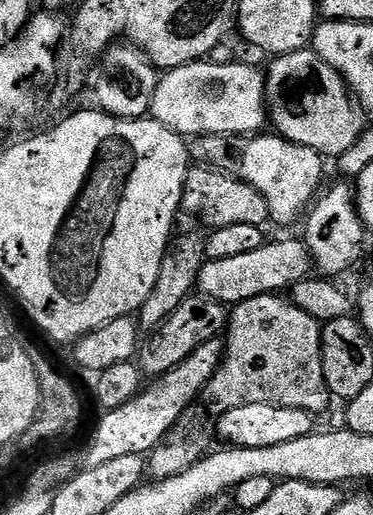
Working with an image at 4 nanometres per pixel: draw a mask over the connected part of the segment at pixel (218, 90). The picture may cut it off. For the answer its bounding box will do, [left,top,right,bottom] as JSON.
[151,60,266,136]

